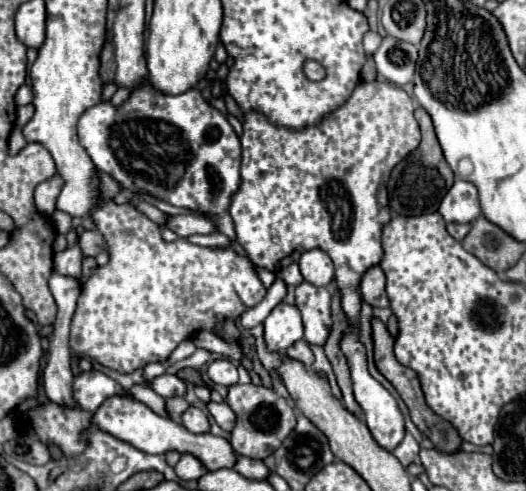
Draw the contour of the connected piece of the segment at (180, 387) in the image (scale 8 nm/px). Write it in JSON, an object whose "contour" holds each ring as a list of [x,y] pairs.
{"contour":[[[160,375],[152,381],[150,385],[158,395],[162,395],[164,399],[170,397],[186,397],[186,383],[176,377],[176,375]]]}

